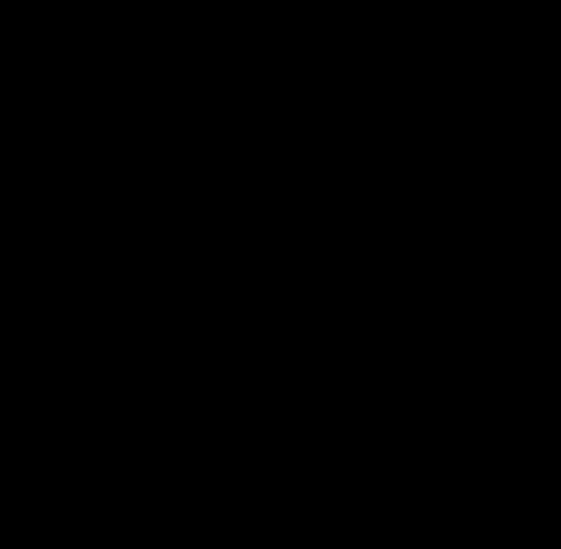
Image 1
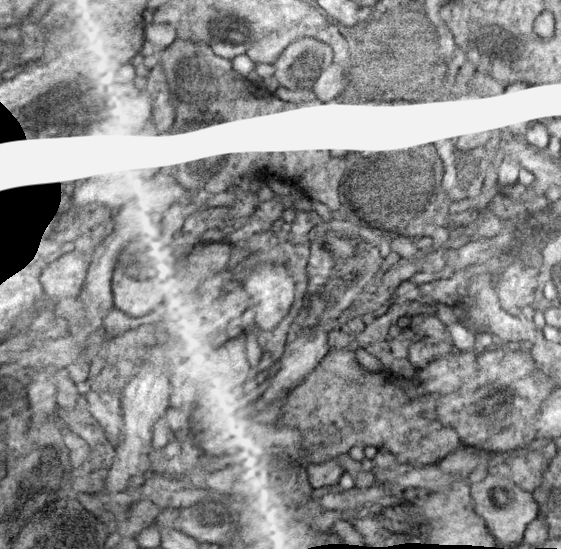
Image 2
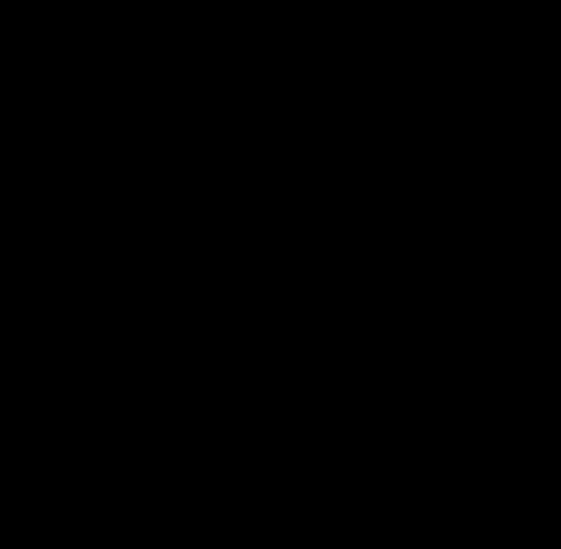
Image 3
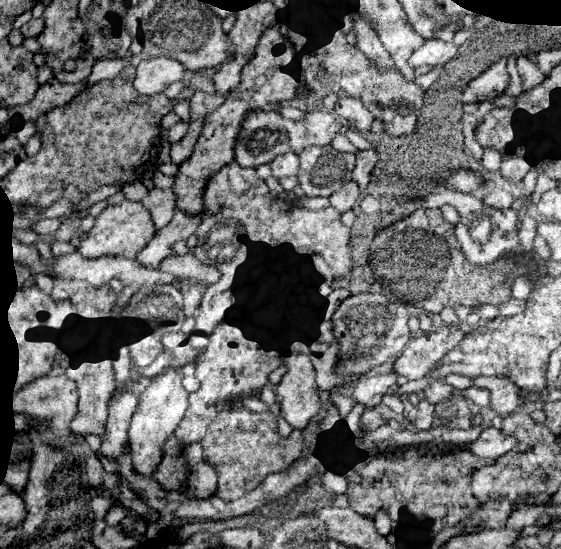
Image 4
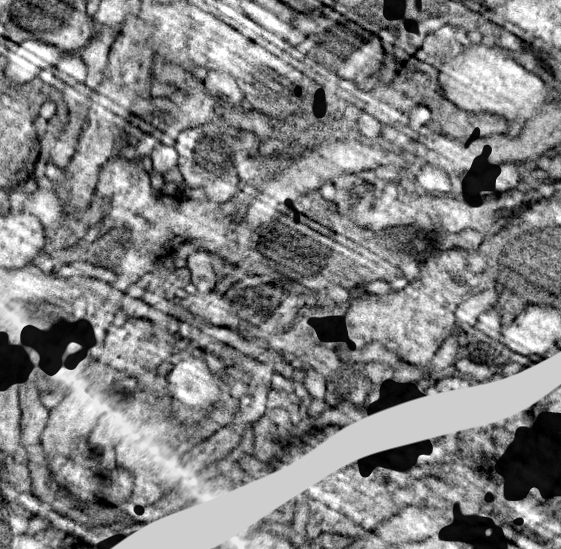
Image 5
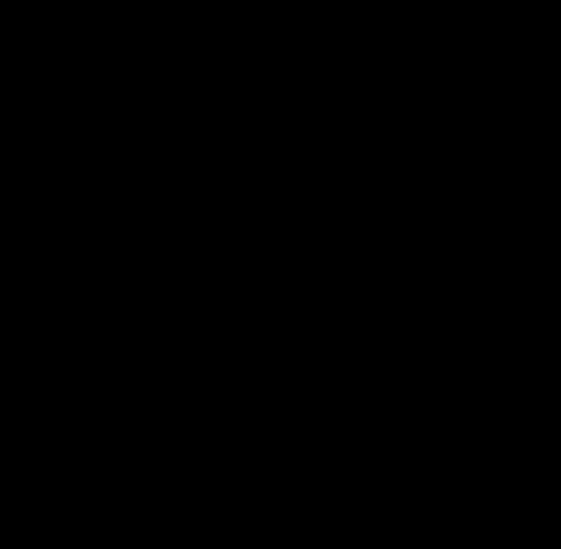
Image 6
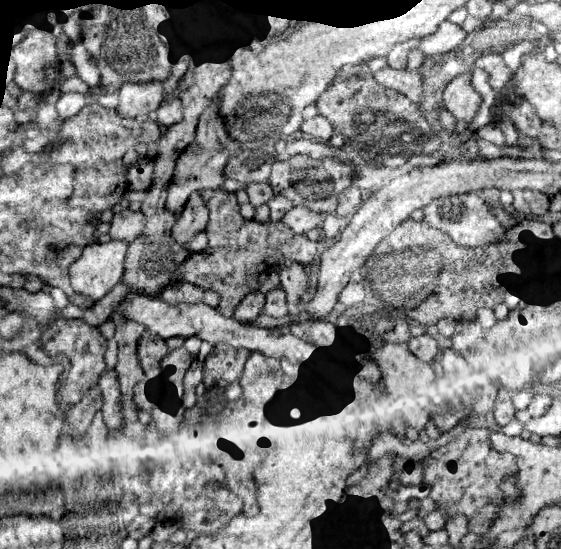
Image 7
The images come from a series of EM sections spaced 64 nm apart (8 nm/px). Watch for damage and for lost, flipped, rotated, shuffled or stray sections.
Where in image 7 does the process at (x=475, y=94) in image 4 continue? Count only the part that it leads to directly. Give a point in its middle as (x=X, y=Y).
(x=460, y=98)

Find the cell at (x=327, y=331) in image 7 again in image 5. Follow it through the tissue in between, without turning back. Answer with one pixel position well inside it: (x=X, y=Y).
(x=211, y=309)

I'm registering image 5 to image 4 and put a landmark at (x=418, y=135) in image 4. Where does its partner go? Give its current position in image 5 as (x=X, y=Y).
(x=293, y=112)

